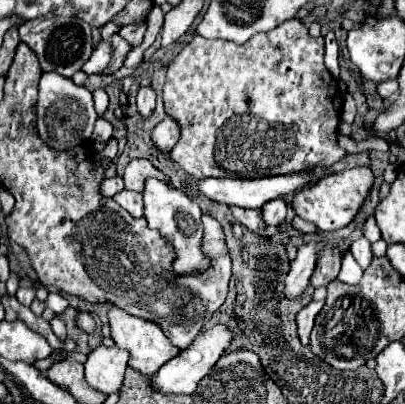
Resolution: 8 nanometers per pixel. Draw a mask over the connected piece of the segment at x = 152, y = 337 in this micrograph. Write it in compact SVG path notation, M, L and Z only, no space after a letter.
M113 306L109 312L107 312L107 318L109 318L109 328L111 328L111 338L115 342L117 348L123 348L129 352L129 366L141 374L147 374L147 376L153 376L169 358L175 358L179 354L177 348L173 348L173 344L169 344L169 338L163 336L161 328L149 320L143 320L143 318L137 318L137 316L131 316L127 314L125 310Z

